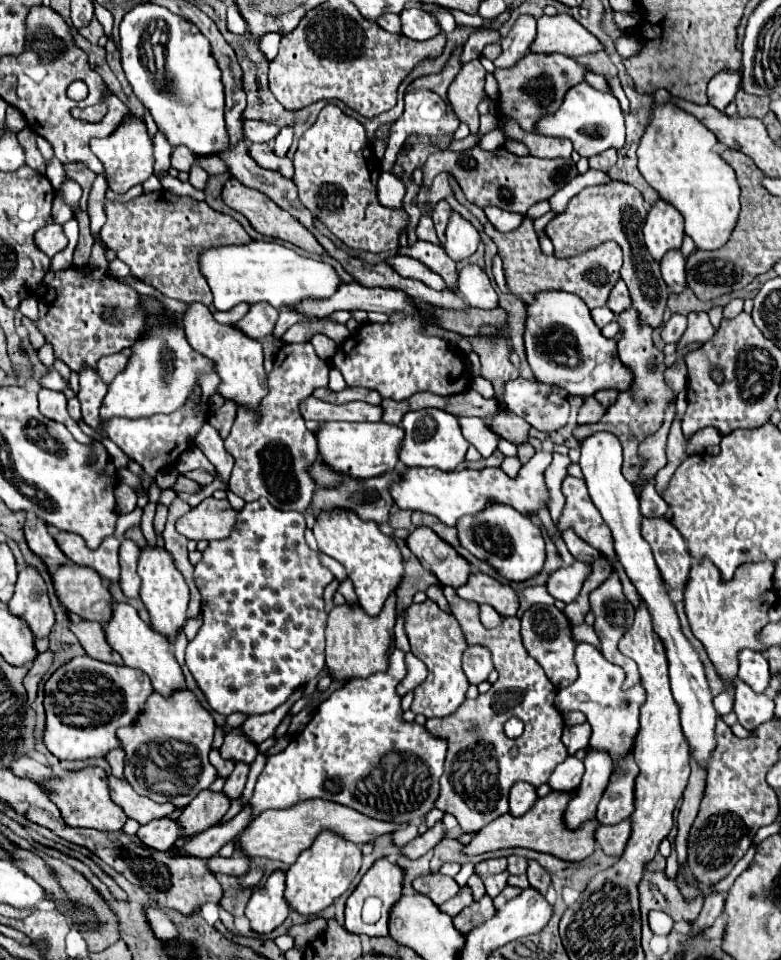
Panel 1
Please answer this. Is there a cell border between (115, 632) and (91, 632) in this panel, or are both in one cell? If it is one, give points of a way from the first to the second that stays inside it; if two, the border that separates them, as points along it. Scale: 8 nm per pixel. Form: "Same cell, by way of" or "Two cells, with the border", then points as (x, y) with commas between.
Two cells, with the border (103, 626), (103, 632), (106, 636), (106, 641), (112, 646), (112, 649), (114, 649), (116, 653), (120, 654), (120, 657), (122, 657), (123, 664)

